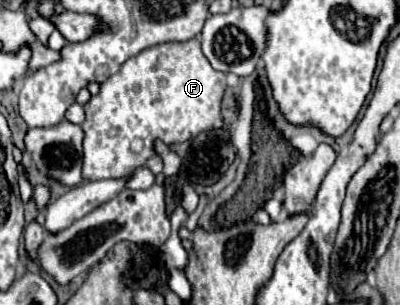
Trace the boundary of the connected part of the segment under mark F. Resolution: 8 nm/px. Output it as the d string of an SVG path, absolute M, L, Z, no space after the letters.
M192 38L186 42L168 42L140 52L134 58L128 58L118 74L110 76L106 84L100 84L100 94L92 96L84 106L86 120L82 122L84 130L84 164L82 180L104 180L118 178L134 172L140 166L148 166L154 174L162 172L162 160L158 160L154 150L154 140L160 138L164 144L180 144L194 138L206 128L222 128L220 104L226 90L226 74L210 66L206 56L200 50L200 40Z

